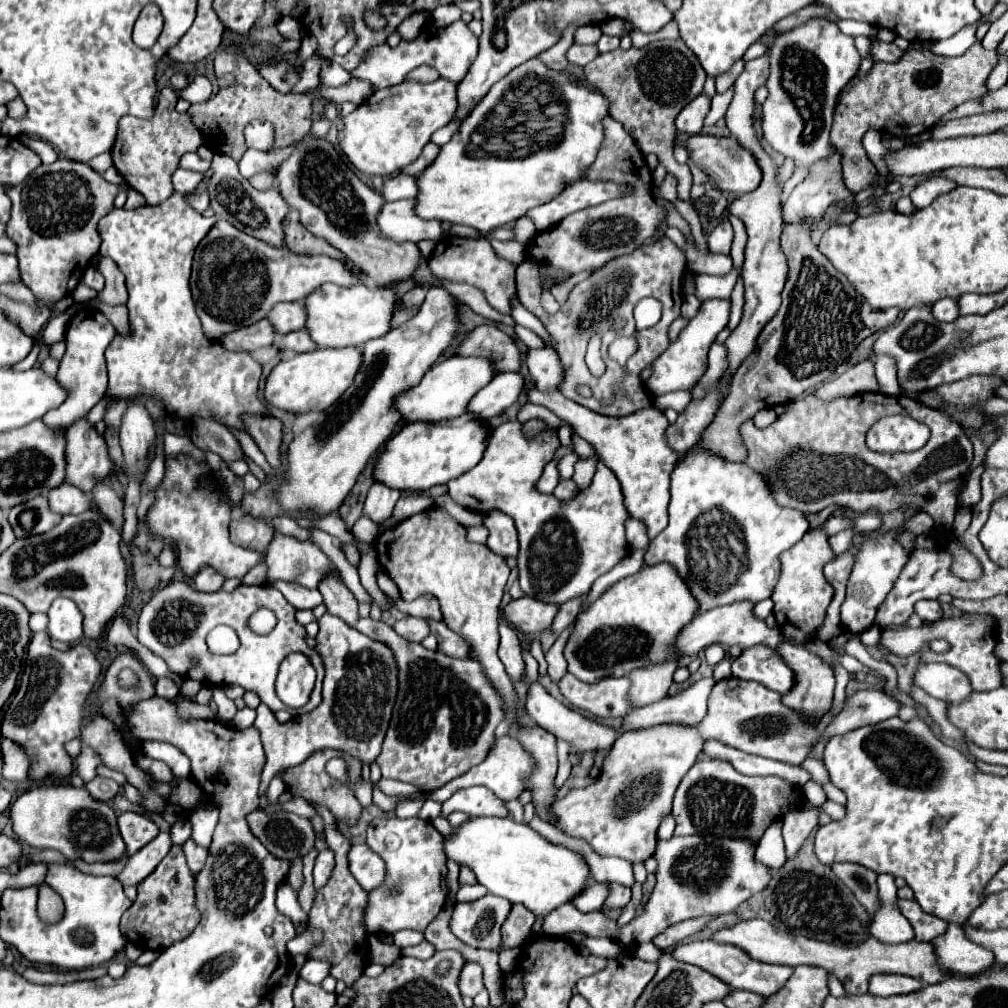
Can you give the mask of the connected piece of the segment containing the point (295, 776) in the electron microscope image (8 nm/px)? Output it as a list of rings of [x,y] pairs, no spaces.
[[[330,748],[318,750],[318,752],[314,752],[310,758],[306,758],[302,764],[298,764],[298,766],[294,766],[294,768],[286,768],[284,772],[280,772],[280,778],[284,780],[286,788],[288,788],[294,796],[302,796],[302,798],[308,800],[310,804],[312,804],[312,802],[324,804],[326,808],[330,808],[330,812],[334,814],[334,818],[338,818],[338,820],[342,820],[342,822],[348,822],[348,824],[354,824],[354,822],[358,820],[358,816],[360,816],[362,806],[360,806],[360,802],[358,802],[356,796],[354,796],[352,784],[362,780],[362,762],[360,762],[358,758],[354,758],[354,756],[350,756],[350,754],[344,752],[344,762],[346,762],[346,766],[348,766],[348,784],[340,784],[336,778],[328,776],[328,772],[326,772],[326,762],[328,762],[330,758],[334,758],[334,756],[338,756],[336,750],[330,750]]]

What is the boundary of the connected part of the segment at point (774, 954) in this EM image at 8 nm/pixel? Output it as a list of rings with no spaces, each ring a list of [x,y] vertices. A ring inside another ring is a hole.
[[[746,920],[746,922],[732,926],[732,928],[718,930],[712,936],[712,940],[740,946],[752,958],[758,958],[760,962],[768,962],[768,964],[820,966],[820,968],[828,970],[830,974],[834,974],[836,978],[840,978],[840,982],[848,994],[868,992],[868,978],[872,974],[904,974],[904,976],[920,978],[920,982],[926,982],[926,984],[942,982],[948,978],[948,974],[940,972],[940,968],[934,962],[932,944],[918,942],[918,940],[910,940],[910,942],[894,946],[894,944],[884,944],[876,938],[868,938],[864,944],[860,944],[856,948],[846,948],[846,946],[842,948],[836,944],[828,944],[828,942],[820,942],[820,940],[812,940],[812,938],[804,938],[804,936],[784,934],[782,930],[776,930],[776,926],[772,926],[766,920]]]

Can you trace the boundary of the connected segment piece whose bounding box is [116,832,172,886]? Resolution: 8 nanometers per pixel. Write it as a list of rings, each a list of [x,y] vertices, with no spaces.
[[[160,832],[156,840],[152,840],[142,850],[138,850],[134,856],[128,858],[126,868],[116,878],[122,882],[122,886],[132,886],[132,884],[142,882],[148,874],[154,872],[154,868],[160,864],[160,860],[168,854],[170,846],[172,846],[170,834]]]

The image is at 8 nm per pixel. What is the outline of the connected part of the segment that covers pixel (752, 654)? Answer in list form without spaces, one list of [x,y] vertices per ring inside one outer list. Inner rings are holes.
[[[750,646],[732,662],[732,674],[742,680],[756,680],[768,688],[786,694],[794,684],[792,670],[780,660],[776,650],[768,646]]]

